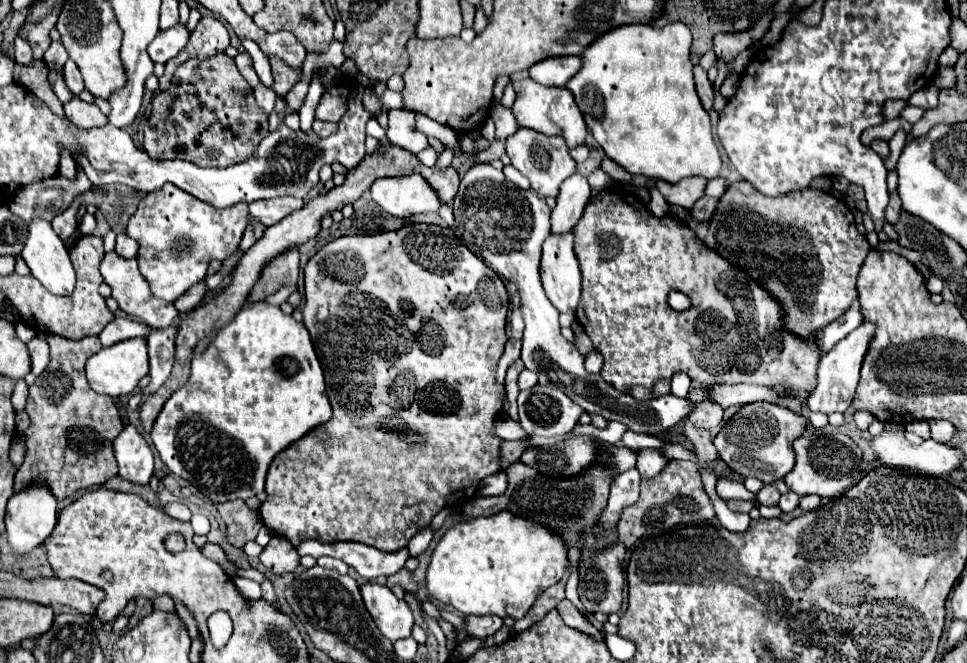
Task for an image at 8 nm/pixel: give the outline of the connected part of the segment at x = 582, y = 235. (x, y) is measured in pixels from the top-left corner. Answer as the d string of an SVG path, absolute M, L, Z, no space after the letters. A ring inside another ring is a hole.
M622 190L622 192L602 192L600 196L592 196L592 200L588 202L588 208L584 210L584 216L576 224L574 232L576 232L576 256L580 258L580 268L582 268L582 298L580 298L580 308L576 310L576 320L584 326L594 348L604 356L604 366L602 366L600 376L608 384L612 384L620 392L628 392L634 398L646 400L650 396L650 390L656 380L672 378L674 372L682 370L692 378L692 384L696 384L696 386L748 382L748 384L768 384L772 388L780 386L786 392L796 388L796 392L800 392L800 400L806 402L808 392L814 388L816 368L818 368L818 360L820 360L820 356L816 356L816 340L808 340L808 344L800 344L800 340L796 340L796 336L792 336L786 328L780 328L780 308L776 308L776 300L772 300L772 296L768 296L768 292L764 292L758 284L752 284L752 280L748 282L748 276L738 272L738 268L730 268L730 264L724 258L714 256L714 252L710 248L704 248L704 244L700 244L696 240L696 236L692 236L692 230L686 224L678 222L672 216L654 218L650 214L650 210L646 208L646 204L640 202L640 198L636 198L632 192ZM670 290L684 292L690 298L692 306L686 312L672 310L666 302L666 296Z

